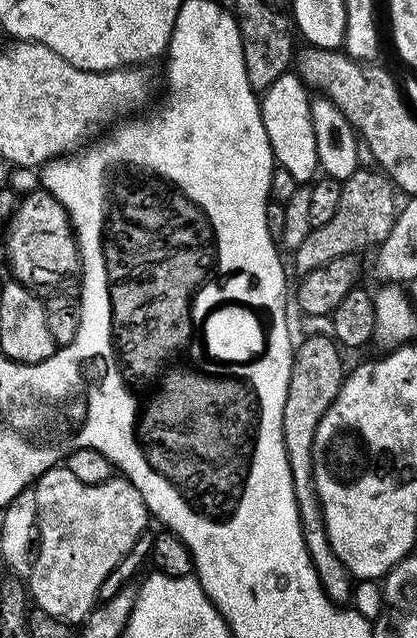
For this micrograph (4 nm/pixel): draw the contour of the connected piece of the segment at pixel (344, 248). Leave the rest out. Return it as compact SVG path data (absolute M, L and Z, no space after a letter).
M359 167L351 177L342 181L342 198L336 215L332 215L329 223L314 226L304 238L304 243L300 243L300 247L292 251L294 265L299 269L299 274L316 271L316 267L324 267L332 263L332 259L340 259L340 255L358 255L363 252L361 249L377 247L392 231L396 216L395 186L385 173L374 167L369 168Z

